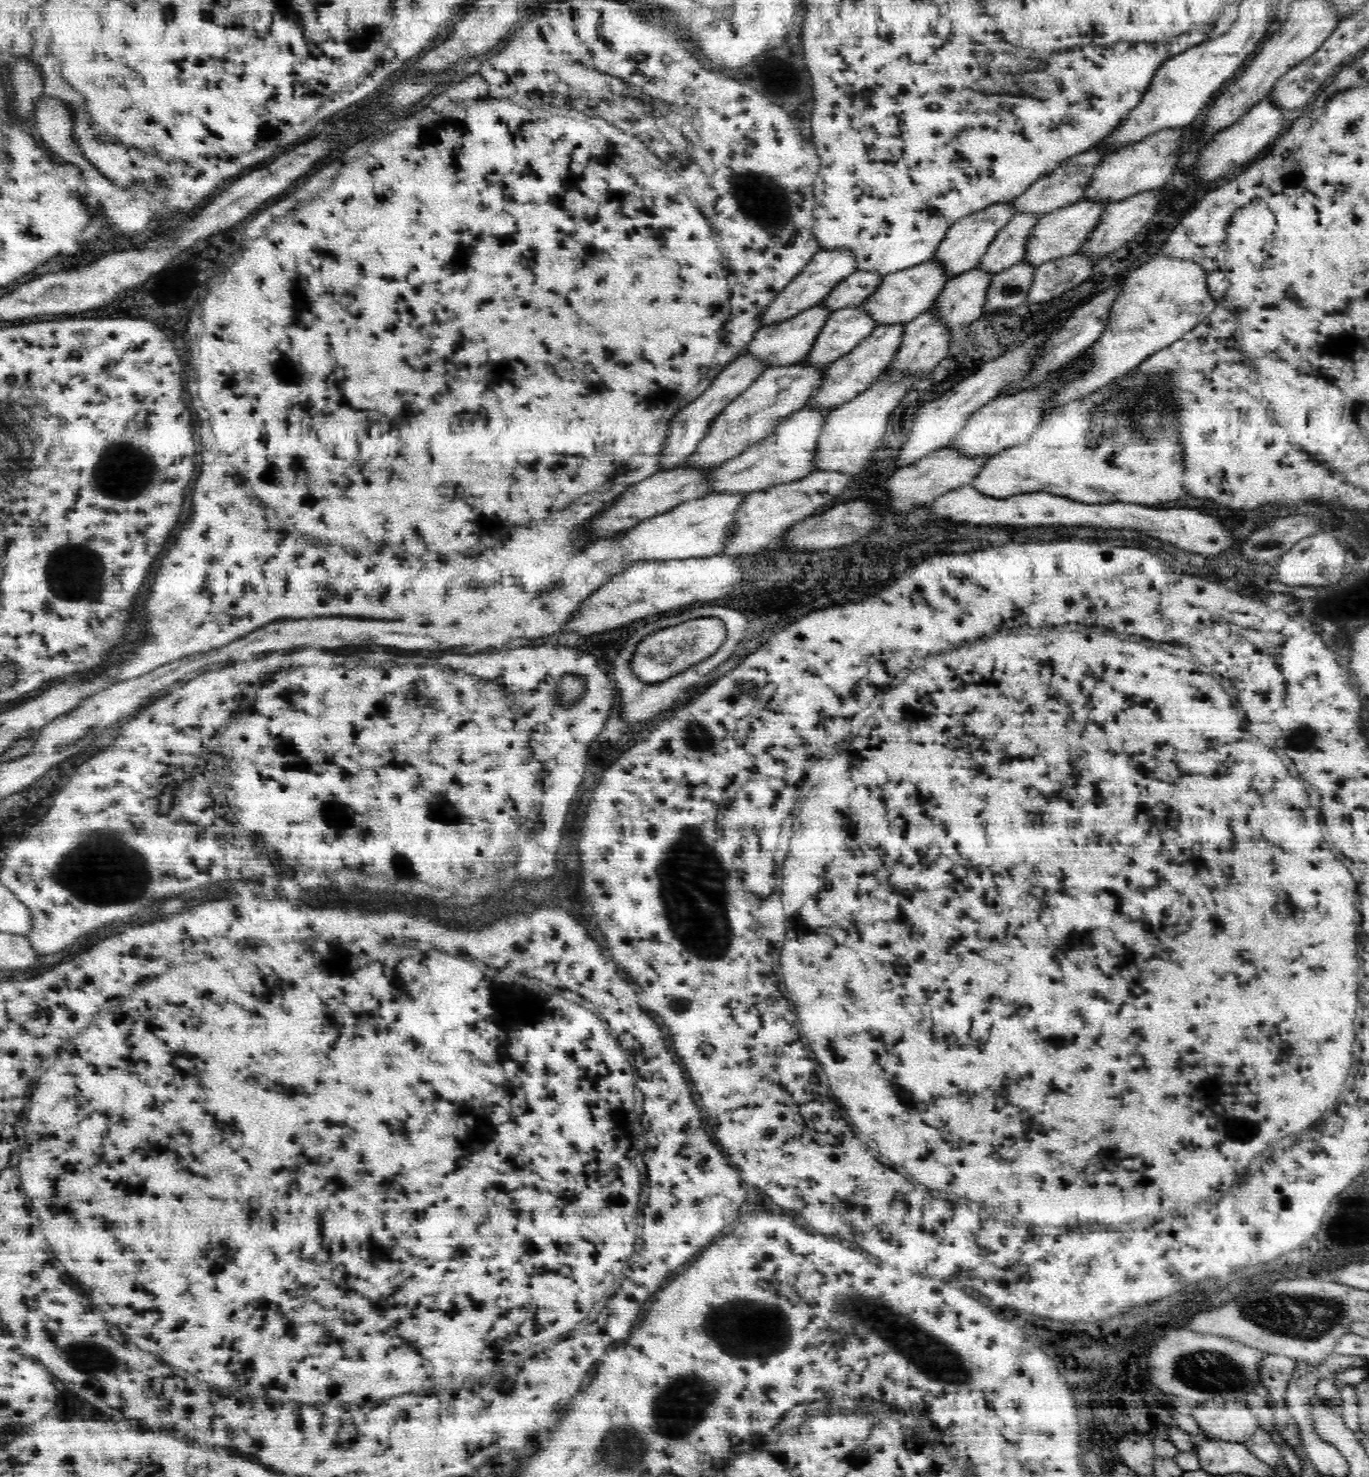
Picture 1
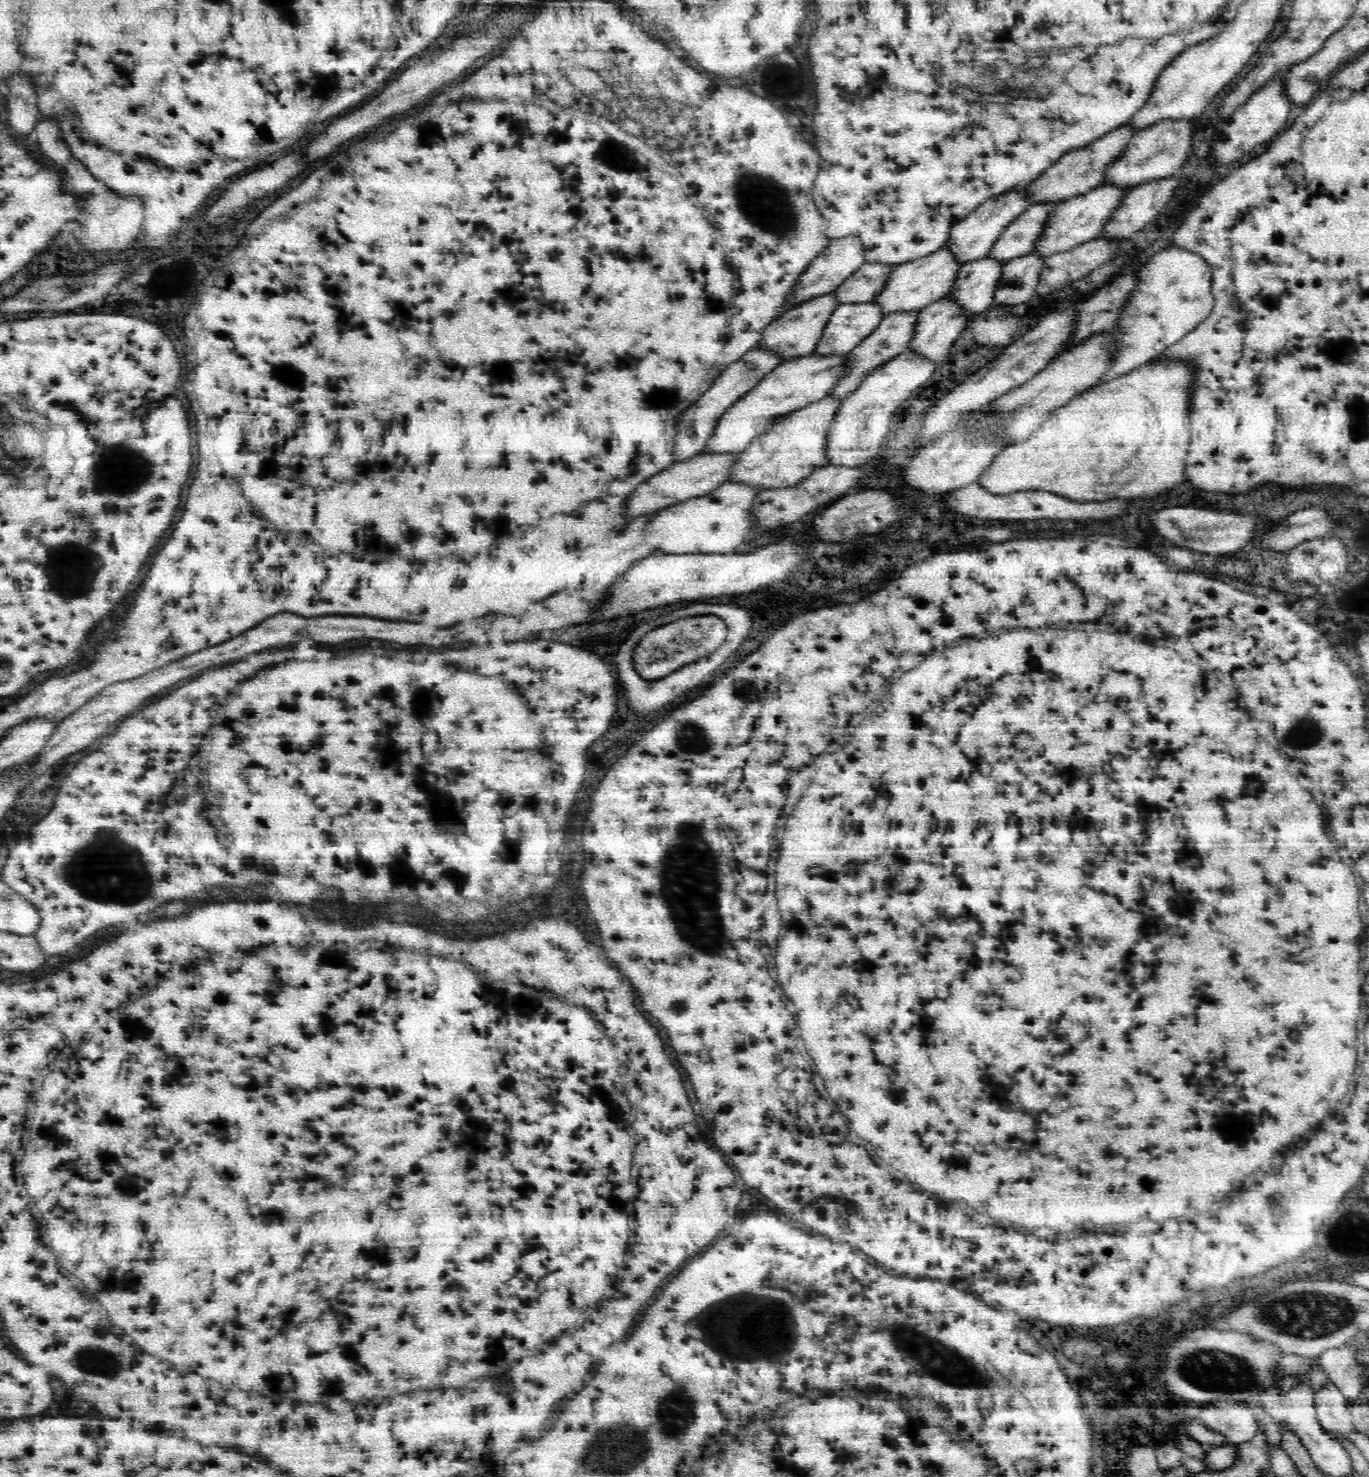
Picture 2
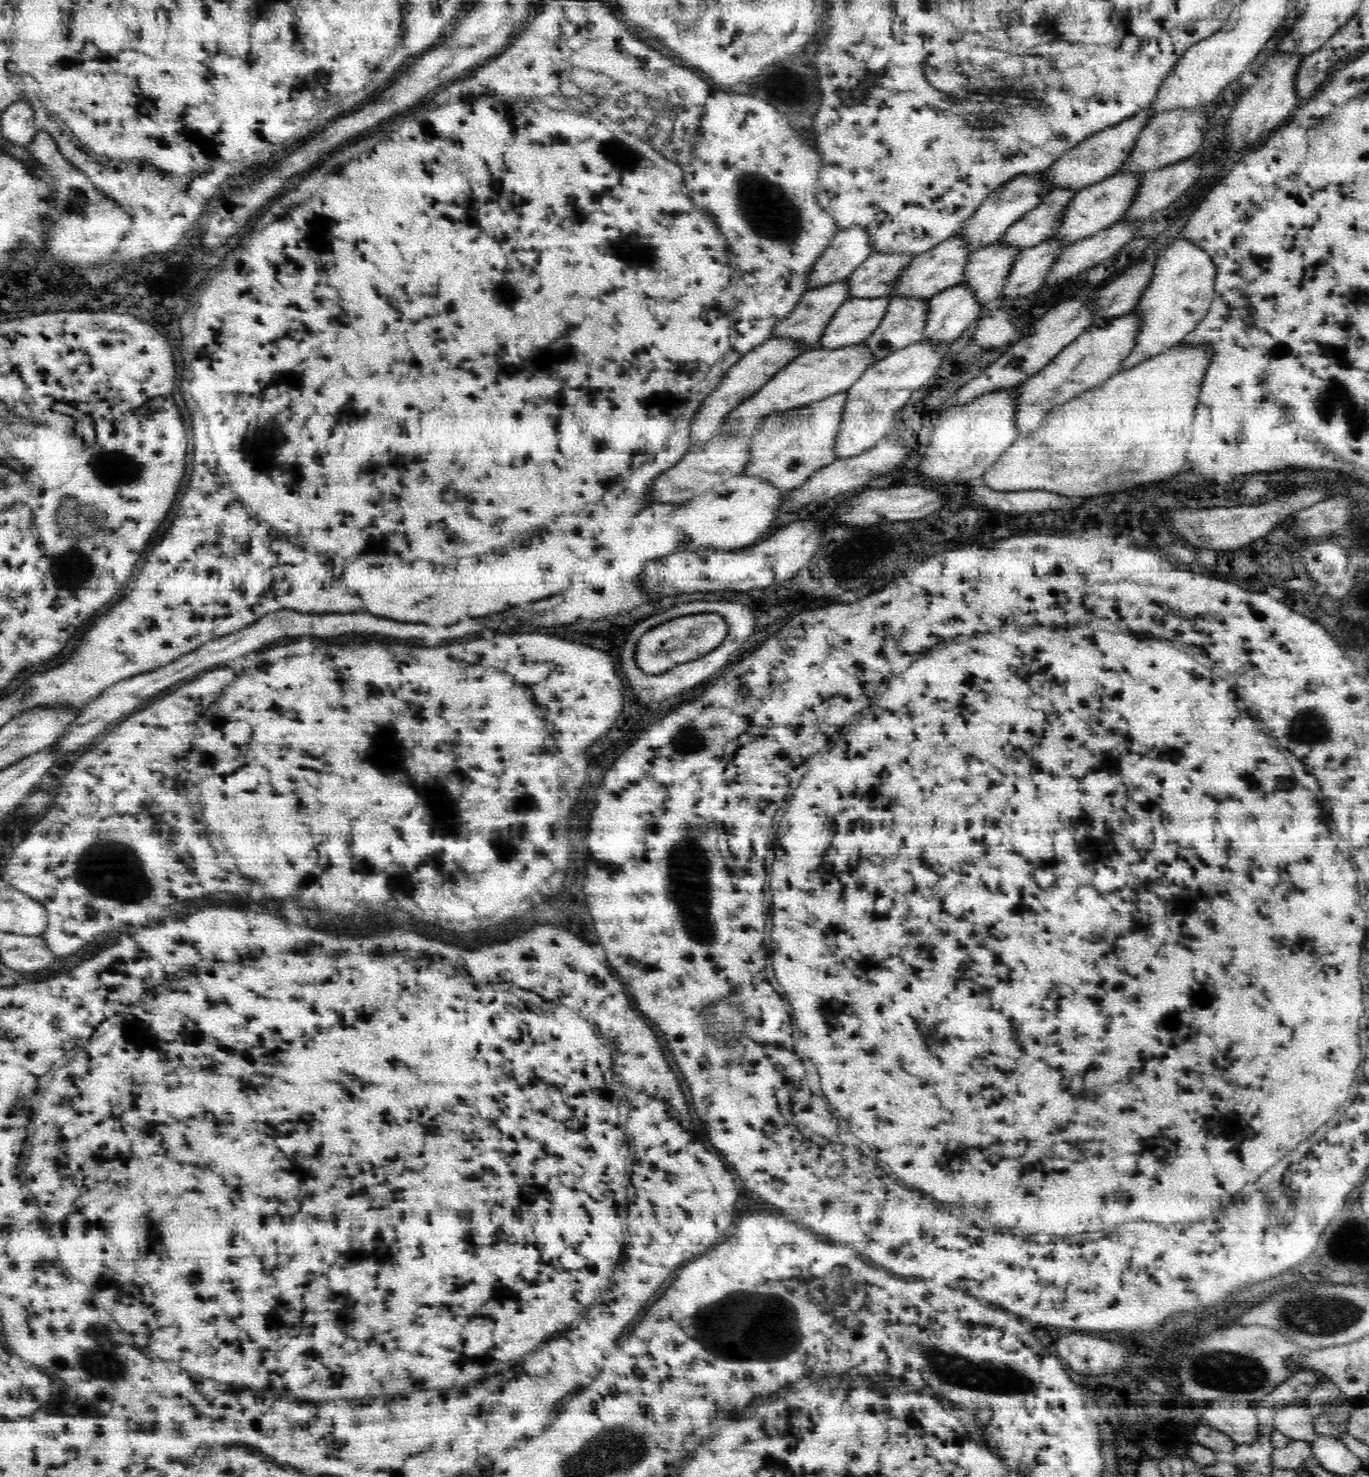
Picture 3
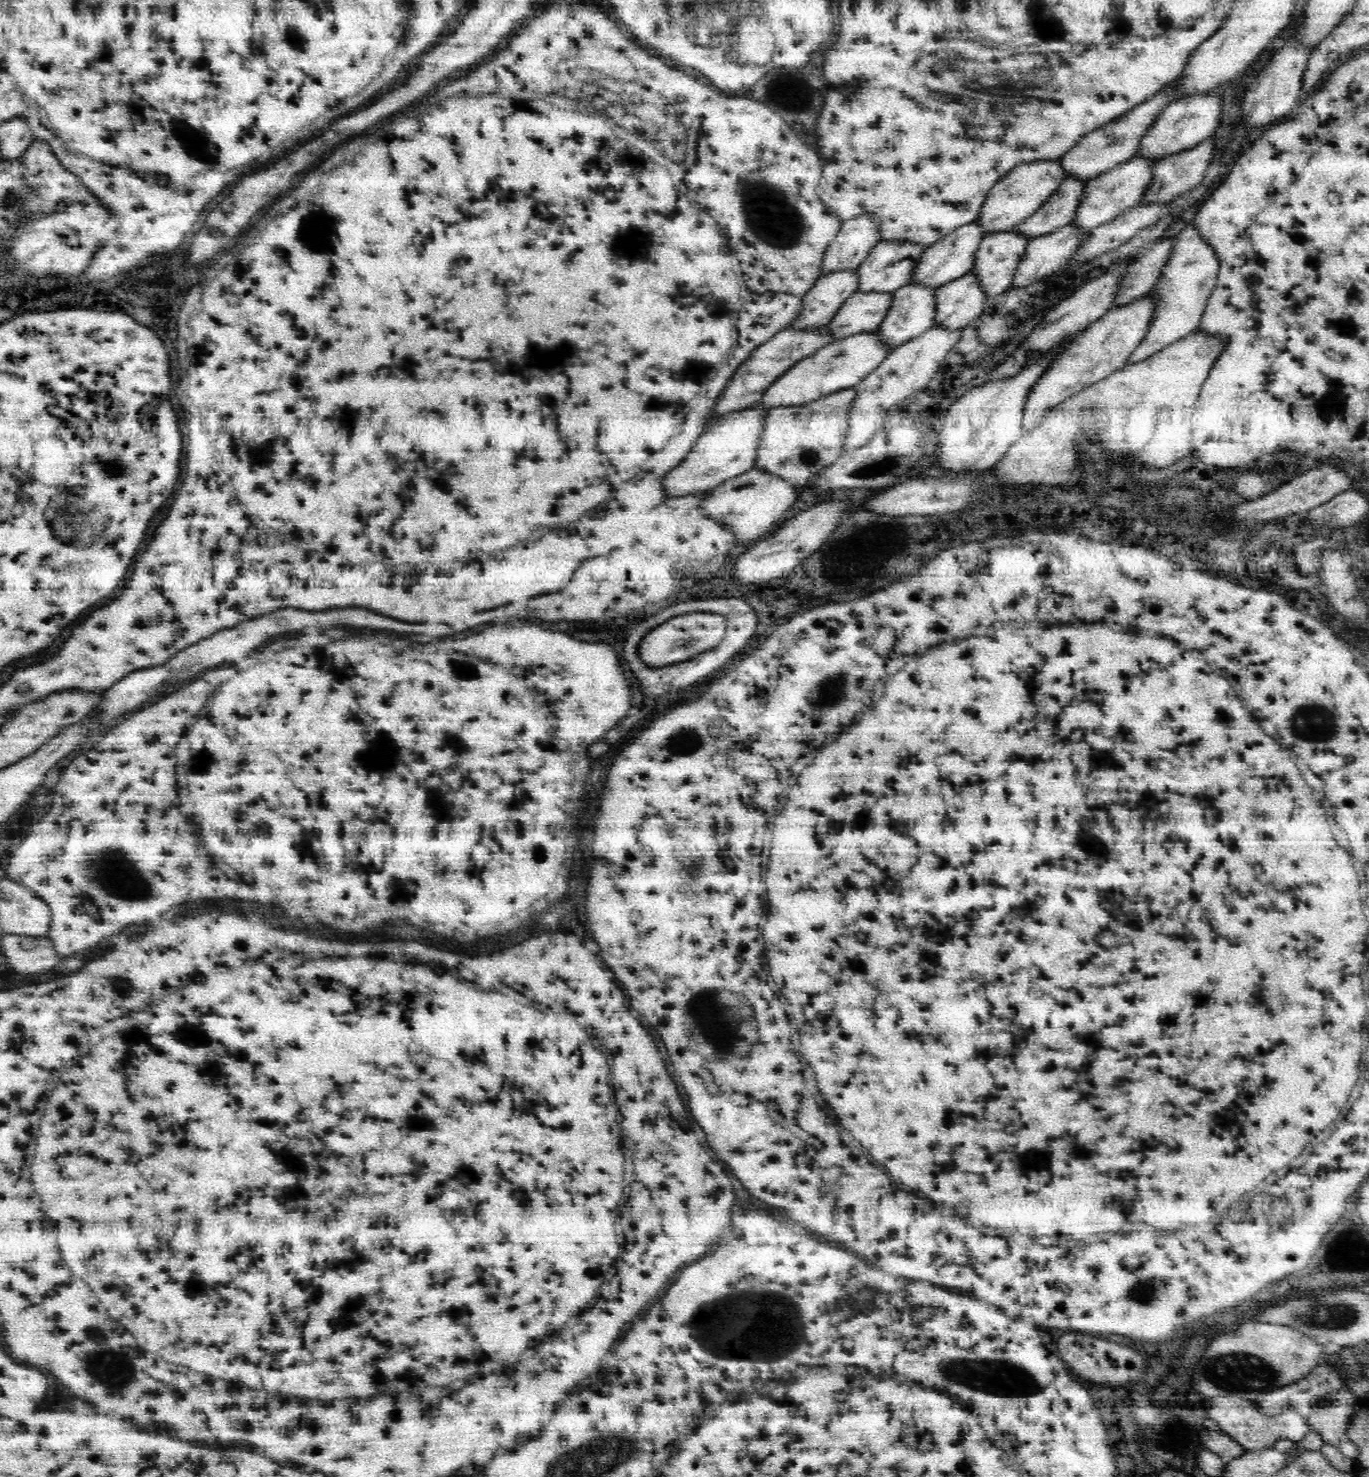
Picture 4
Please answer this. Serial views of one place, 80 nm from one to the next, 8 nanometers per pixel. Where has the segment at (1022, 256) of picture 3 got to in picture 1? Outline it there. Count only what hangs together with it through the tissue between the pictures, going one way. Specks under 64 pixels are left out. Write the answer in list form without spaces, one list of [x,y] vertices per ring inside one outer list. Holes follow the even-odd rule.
[[[1020,261],[1010,268],[1005,268],[1001,273],[995,274],[990,280],[982,313],[1027,305],[1026,298],[1032,286],[1035,269],[1034,265],[1030,265],[1028,261]]]

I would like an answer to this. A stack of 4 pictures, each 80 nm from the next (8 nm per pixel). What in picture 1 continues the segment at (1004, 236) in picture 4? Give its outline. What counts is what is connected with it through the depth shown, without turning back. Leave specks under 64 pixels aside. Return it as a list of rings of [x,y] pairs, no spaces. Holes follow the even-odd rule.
[[[974,267],[948,280],[946,286],[938,294],[937,304],[932,307],[934,315],[950,329],[950,332],[978,320],[982,316],[982,310],[985,308],[986,292],[988,292],[992,277],[982,267]]]

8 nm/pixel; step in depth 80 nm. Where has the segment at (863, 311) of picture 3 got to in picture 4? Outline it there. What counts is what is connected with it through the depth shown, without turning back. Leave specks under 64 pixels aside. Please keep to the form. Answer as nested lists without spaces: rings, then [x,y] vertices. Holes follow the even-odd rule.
[[[860,291],[846,301],[828,325],[832,342],[878,330],[893,302],[891,293]]]

